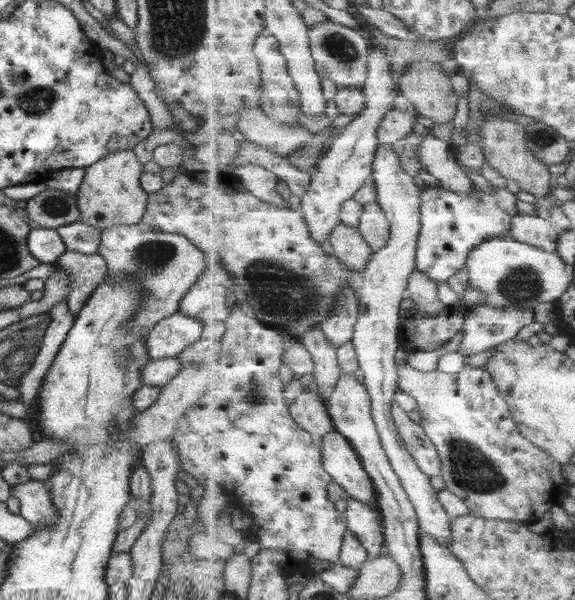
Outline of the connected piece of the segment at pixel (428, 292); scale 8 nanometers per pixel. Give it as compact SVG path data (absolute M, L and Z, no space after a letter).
M416 268L410 277L407 295L416 303L419 312L430 317L440 316L446 308L438 298L438 282L434 282L420 268Z

